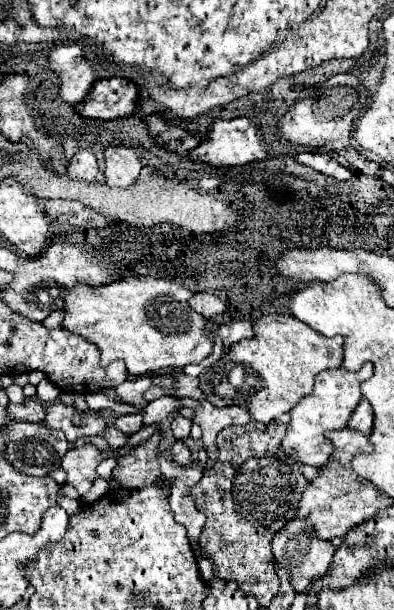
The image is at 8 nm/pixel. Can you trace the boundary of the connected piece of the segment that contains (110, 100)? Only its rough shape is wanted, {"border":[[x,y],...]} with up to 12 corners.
{"border":[[97,80],[75,104],[83,118],[115,120],[137,110],[139,88]]}

